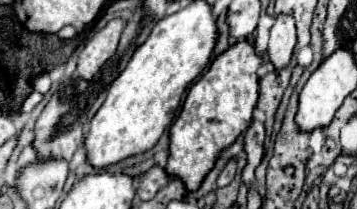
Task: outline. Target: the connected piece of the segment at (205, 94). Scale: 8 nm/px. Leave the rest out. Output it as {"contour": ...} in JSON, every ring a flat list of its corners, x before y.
{"contour":[[244,39,220,53,210,69,188,89,182,111,170,127,170,157,166,171,168,175,182,179,190,191,200,187,220,151,230,147,248,129,258,101,260,65,262,55,256,53,254,43]]}

